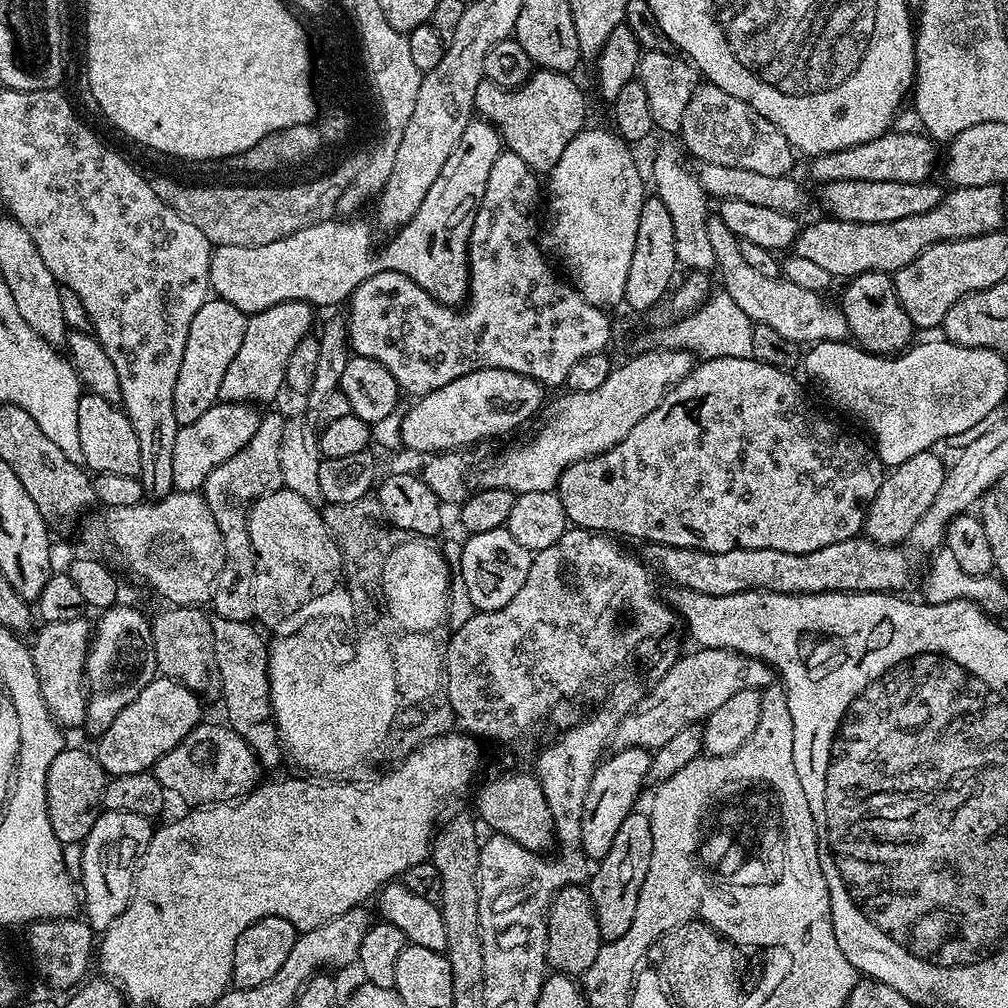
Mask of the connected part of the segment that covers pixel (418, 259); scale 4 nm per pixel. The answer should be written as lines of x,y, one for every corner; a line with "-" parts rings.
474,118
462,134
458,146
446,158
446,166
442,166
442,174
434,178
434,186
430,186
426,198
422,198
422,206
418,206
418,214
414,214
406,226
397,228
387,237
388,241
381,246
380,252
372,249
373,225
361,218
333,218
323,220
309,228
298,230
281,240
266,242
266,246
216,246
210,258
209,289
219,299
230,302
230,306
238,306
246,314
261,312
270,306
278,306
282,302
302,302
328,308
331,304
343,305
351,297
352,291
366,278
379,272
397,272
406,274
426,294
433,296
440,304
460,306
468,299
470,281
468,278
468,243
472,227
476,221
476,211
486,194
486,182
490,182
490,170
494,170
494,162
498,162
502,151
500,132
494,125
483,118

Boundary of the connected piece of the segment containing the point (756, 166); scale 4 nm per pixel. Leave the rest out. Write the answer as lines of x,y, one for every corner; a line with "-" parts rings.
707,82
697,86
690,102
686,102
686,114
682,114
678,136
683,147
691,155
693,152
700,162
714,162
718,166
742,166
742,170
775,176
786,176
793,171
794,149
782,130
774,126
774,122
766,122
758,110
734,98
734,94
726,94
726,90
718,90
718,86

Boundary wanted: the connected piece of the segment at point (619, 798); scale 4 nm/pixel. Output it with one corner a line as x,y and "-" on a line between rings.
622,748
611,753
613,756
601,759
590,778
586,798
582,806
582,850
589,861
599,862
610,854
610,845
622,822
637,807
640,787
645,787
652,761
652,752
647,748

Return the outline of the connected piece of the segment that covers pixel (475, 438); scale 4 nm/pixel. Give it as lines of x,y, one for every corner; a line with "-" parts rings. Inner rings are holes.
474,370
470,374
462,374
462,378
454,378
454,382
446,382
438,390
419,397
409,412
403,413
402,445
412,452
435,454
437,452
455,452
467,449
467,444
476,444
479,440
488,440
491,436
504,436
515,428
520,428
544,404
546,389
534,378
526,374
514,374
514,370

